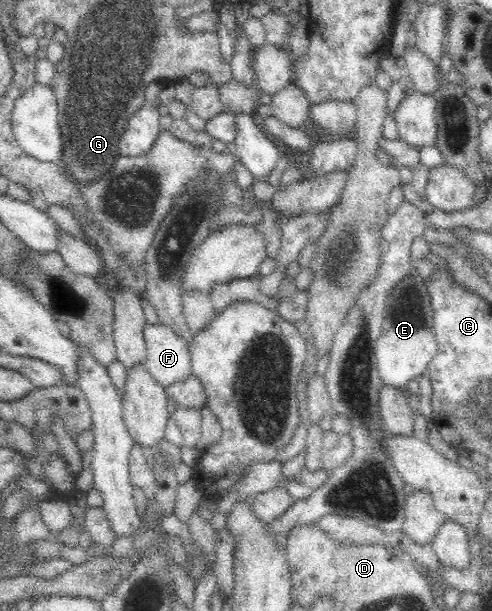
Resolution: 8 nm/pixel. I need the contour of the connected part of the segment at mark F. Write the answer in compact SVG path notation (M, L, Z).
M164 325L144 326L145 366L162 387L191 374L191 353L185 341Z

